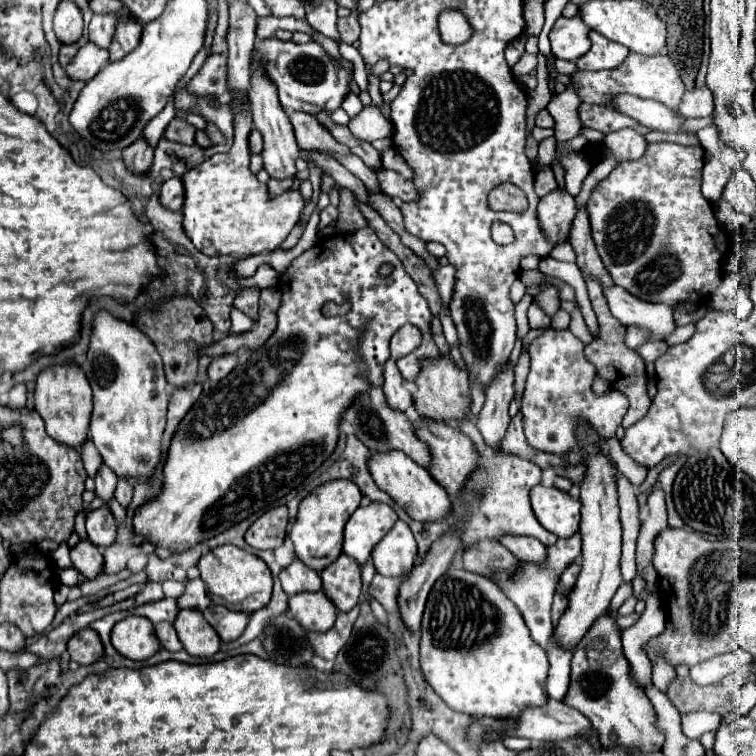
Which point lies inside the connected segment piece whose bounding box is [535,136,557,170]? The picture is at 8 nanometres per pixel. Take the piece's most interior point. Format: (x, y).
(547, 147)

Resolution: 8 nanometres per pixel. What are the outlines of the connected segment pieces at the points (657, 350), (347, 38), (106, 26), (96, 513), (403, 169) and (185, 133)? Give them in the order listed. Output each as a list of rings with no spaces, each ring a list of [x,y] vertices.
[[[647,342],[647,344],[641,344],[635,352],[649,364],[653,364],[659,356],[663,356],[668,349],[668,345],[663,342]]]
[[[351,12],[347,18],[339,18],[339,20],[337,20],[337,30],[339,30],[343,42],[353,44],[353,42],[359,38],[359,22],[357,22],[357,14]]]
[[[117,12],[93,14],[89,24],[89,40],[101,48],[109,48],[111,38],[115,34],[115,26],[117,26]]]
[[[101,506],[87,514],[87,534],[89,534],[89,540],[99,550],[105,550],[107,546],[111,546],[115,542],[117,524],[107,506]]]
[[[389,148],[387,152],[383,152],[381,156],[383,156],[383,166],[385,166],[385,168],[399,172],[399,174],[401,174],[403,178],[407,178],[407,180],[413,180],[413,178],[415,178],[415,172],[411,170],[411,166],[409,166],[393,148]]]
[[[173,118],[165,130],[165,138],[171,142],[179,142],[179,144],[195,144],[195,132],[197,128],[191,126],[189,122],[181,120],[181,118]]]

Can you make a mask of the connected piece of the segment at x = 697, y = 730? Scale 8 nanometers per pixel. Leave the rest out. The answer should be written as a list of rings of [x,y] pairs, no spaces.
[[[689,712],[681,714],[681,728],[683,734],[691,740],[699,740],[705,732],[713,732],[721,726],[723,716],[713,712]]]

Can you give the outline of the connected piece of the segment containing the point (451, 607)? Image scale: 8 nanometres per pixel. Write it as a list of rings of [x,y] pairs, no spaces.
[[[449,568],[433,586],[429,600],[427,600],[427,608],[423,612],[423,622],[421,622],[421,670],[429,682],[429,686],[435,690],[435,694],[455,712],[467,714],[471,718],[481,718],[481,716],[489,716],[489,718],[501,718],[501,720],[519,720],[521,714],[525,712],[525,708],[533,706],[533,708],[541,708],[547,704],[549,694],[545,690],[545,682],[547,682],[547,672],[549,672],[549,660],[547,654],[539,648],[539,644],[533,642],[529,628],[519,612],[519,608],[505,596],[505,592],[501,592],[497,588],[497,584],[493,584],[489,578],[483,578],[479,574],[471,574],[463,568]]]

